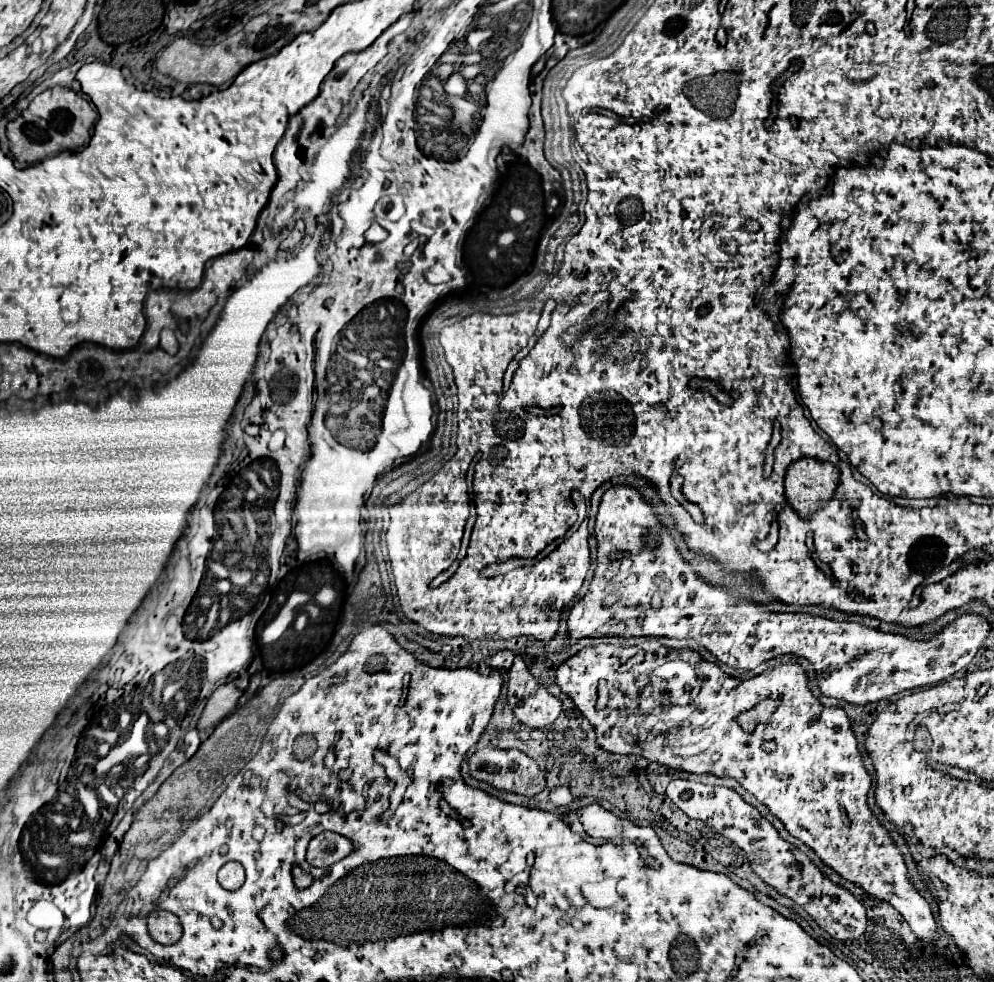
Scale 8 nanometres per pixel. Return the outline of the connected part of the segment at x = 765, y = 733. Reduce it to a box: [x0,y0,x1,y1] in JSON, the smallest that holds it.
[555,645,939,943]

